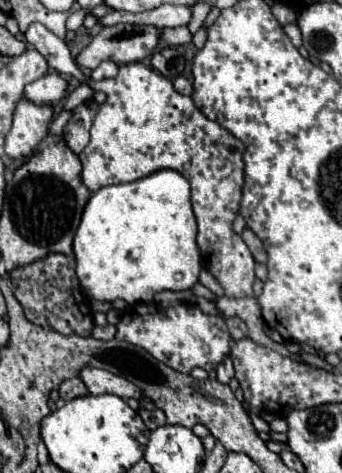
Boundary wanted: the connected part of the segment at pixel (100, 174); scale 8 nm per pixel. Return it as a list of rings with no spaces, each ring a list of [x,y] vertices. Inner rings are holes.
[[[35,22],[27,30],[25,38],[47,58],[47,62],[51,56],[51,66],[55,70],[69,72],[71,76],[79,78],[81,84],[105,92],[107,96],[93,118],[91,142],[79,154],[83,164],[83,184],[91,192],[97,192],[103,186],[135,182],[163,168],[177,170],[191,184],[193,212],[199,224],[197,244],[203,256],[203,266],[219,280],[225,296],[253,296],[255,260],[243,238],[233,232],[233,220],[237,218],[245,186],[245,144],[229,134],[223,126],[203,116],[189,96],[177,94],[171,80],[157,74],[153,68],[147,68],[139,62],[125,64],[119,68],[115,78],[93,82],[79,72],[77,64],[69,56],[67,46],[53,44],[51,40],[55,38],[49,34],[51,32],[45,26]],[[59,50],[63,50],[63,54]]]

